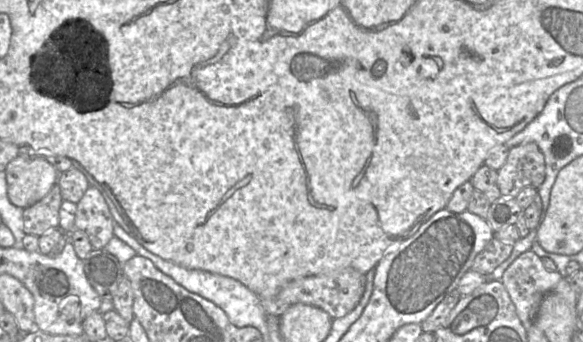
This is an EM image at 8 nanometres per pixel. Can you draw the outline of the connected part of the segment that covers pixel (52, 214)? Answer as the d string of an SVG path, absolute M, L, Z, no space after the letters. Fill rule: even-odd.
M55 184L49 193L23 212L26 234L42 236L59 226L59 211L63 202L60 188Z

